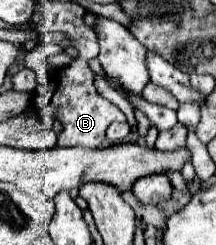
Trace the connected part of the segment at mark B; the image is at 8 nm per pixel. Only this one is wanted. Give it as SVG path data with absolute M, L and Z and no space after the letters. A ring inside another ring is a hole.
M76 57L72 65L58 69L56 79L50 85L40 87L34 95L34 103L38 105L38 113L52 117L64 125L64 131L58 135L60 147L100 147L104 143L104 135L110 123L126 121L126 115L112 105L108 99L98 95L94 87L94 73L88 67L88 59Z

